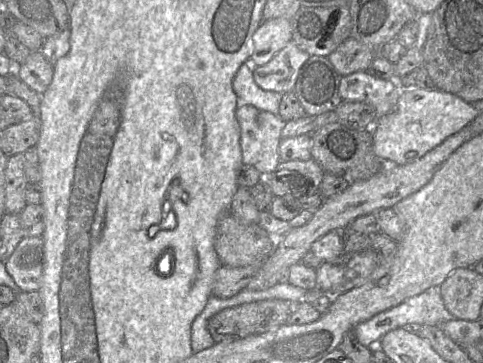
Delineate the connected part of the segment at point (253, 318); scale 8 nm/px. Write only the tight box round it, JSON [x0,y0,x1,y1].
[207,299,297,343]

